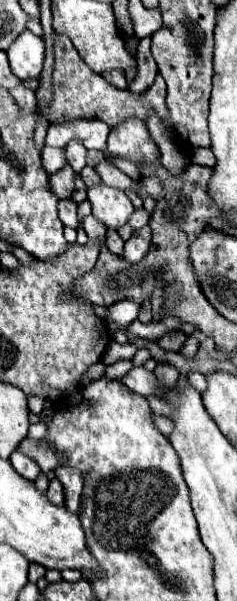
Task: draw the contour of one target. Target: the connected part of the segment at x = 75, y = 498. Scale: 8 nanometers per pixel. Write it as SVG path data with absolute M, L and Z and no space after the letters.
M56 467L54 469L56 479L64 485L64 507L72 513L78 513L80 509L80 493L82 493L82 475L76 469L68 467Z

